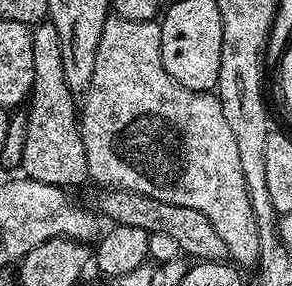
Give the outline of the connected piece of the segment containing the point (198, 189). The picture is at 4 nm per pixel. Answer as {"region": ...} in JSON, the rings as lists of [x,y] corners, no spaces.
{"region":[[[116,16],[106,18],[103,24],[103,34],[99,36],[99,48],[95,52],[95,72],[91,76],[88,90],[83,95],[83,101],[85,104],[83,102],[79,108],[81,139],[83,140],[83,148],[87,152],[89,178],[92,181],[97,181],[98,187],[139,192],[151,196],[163,204],[179,204],[183,208],[195,208],[199,212],[203,212],[203,216],[207,216],[207,220],[211,220],[215,232],[219,232],[219,236],[223,236],[228,257],[238,267],[256,267],[257,261],[261,259],[257,221],[255,220],[255,212],[251,212],[249,189],[247,184],[243,184],[243,167],[239,164],[239,147],[235,145],[235,136],[227,124],[227,116],[223,116],[221,101],[217,99],[216,93],[183,88],[165,71],[161,63],[161,27],[157,22],[123,20]]]}

